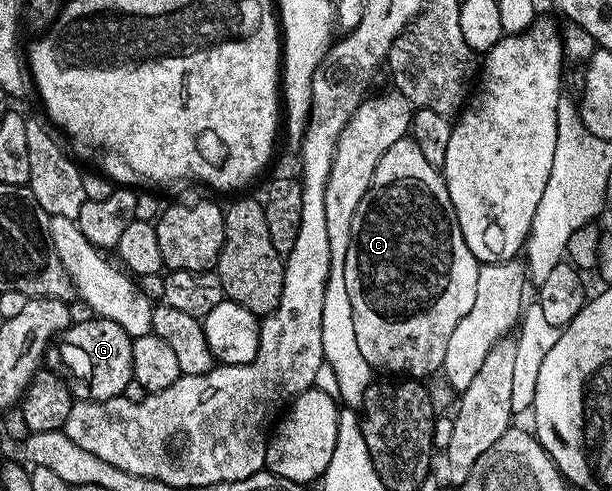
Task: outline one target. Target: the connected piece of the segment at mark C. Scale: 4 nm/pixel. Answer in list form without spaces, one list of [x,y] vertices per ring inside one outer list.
[[[406,136],[396,140],[395,144],[382,155],[375,165],[374,176],[370,180],[370,186],[366,194],[359,200],[359,206],[355,209],[355,216],[351,221],[350,243],[347,247],[347,256],[343,273],[347,282],[347,293],[351,296],[351,312],[355,320],[355,340],[359,343],[359,352],[363,352],[363,360],[374,371],[390,370],[395,376],[408,376],[413,380],[425,380],[428,374],[433,374],[442,369],[447,356],[447,340],[451,340],[451,332],[471,312],[471,304],[475,304],[475,284],[477,283],[477,271],[479,263],[476,256],[467,248],[467,240],[463,240],[463,232],[459,228],[459,220],[455,216],[455,208],[451,204],[451,196],[447,192],[442,171],[438,167],[427,164],[423,152],[419,152],[419,144],[415,144],[412,136]]]

